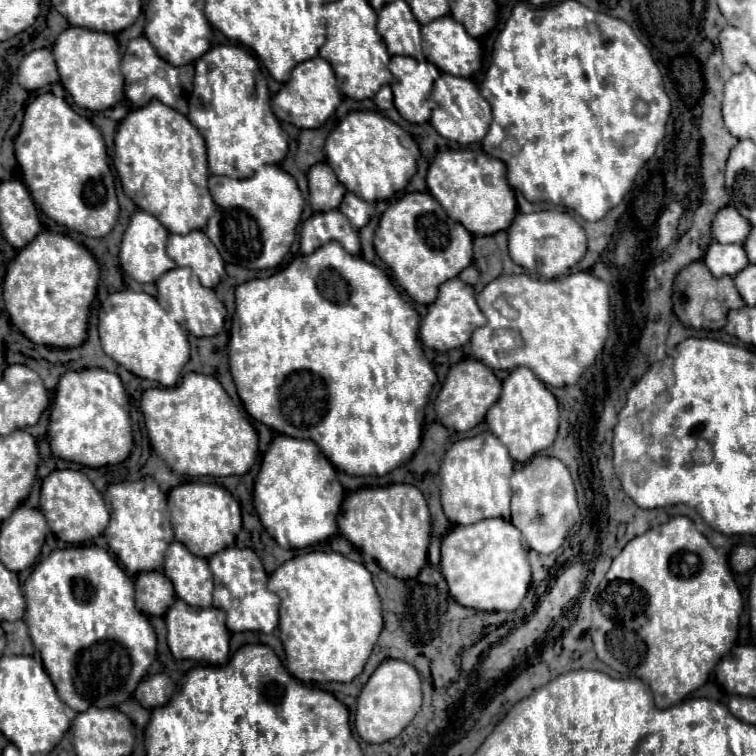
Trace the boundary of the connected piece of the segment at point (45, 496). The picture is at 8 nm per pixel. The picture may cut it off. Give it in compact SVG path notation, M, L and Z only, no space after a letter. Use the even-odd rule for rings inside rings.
M63 469L53 471L49 477L43 479L41 487L41 511L51 527L51 531L65 543L85 543L99 537L107 523L109 511L101 497L101 493L93 487L89 477L81 471Z

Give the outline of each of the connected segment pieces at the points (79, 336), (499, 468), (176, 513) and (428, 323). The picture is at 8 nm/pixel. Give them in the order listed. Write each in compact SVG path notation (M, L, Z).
M41 231L17 253L3 281L5 309L11 323L33 343L73 349L87 339L87 319L96 299L100 269L95 257L67 235Z
M491 431L461 439L445 453L441 463L441 505L447 519L455 525L471 525L481 519L501 517L509 519L511 487L509 477L513 475L513 459L507 447L499 443Z
M189 481L169 491L169 513L175 541L183 543L197 557L211 557L235 543L241 529L241 509L233 495L215 483Z
M455 277L455 279L449 279L447 283L443 283L439 287L437 301L429 305L429 311L427 311L425 319L421 321L419 339L423 341L423 345L427 345L439 353L447 353L451 349L463 347L471 339L471 333L477 327L481 327L483 323L487 323L487 319L481 313L481 309L477 307L473 287L463 283L459 277Z

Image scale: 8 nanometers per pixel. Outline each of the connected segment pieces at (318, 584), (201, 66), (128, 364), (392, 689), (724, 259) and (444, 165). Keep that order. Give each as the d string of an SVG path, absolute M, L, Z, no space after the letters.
M311 551L283 563L269 577L267 589L281 597L278 629L285 651L284 665L295 679L306 685L332 681L349 683L363 671L383 629L381 601L377 597L371 573L363 563L351 561L341 553Z
M217 45L195 61L189 121L207 143L211 175L247 179L261 165L281 167L287 155L287 133L271 111L261 65L239 45Z
M131 289L111 293L99 309L99 335L103 351L113 361L133 375L165 387L177 385L181 369L189 361L187 333L159 307L157 299L147 293L135 293Z
M385 659L369 677L357 697L355 729L367 743L385 743L397 737L421 709L421 679L413 665L397 659Z
M715 241L709 245L703 261L713 277L735 277L741 269L749 265L745 249L741 245L723 245Z
M481 149L439 151L427 173L427 189L441 203L447 215L461 223L471 235L493 235L507 231L517 215L517 201L507 183L505 163L489 157Z

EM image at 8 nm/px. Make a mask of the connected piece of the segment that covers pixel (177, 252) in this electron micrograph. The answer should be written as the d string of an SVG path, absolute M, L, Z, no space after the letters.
M191 231L187 235L169 235L167 255L179 265L189 267L199 277L203 287L215 287L225 273L223 259L203 231Z

